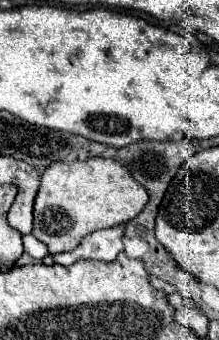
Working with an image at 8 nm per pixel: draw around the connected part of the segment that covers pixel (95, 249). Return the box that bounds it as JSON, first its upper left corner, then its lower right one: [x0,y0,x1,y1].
[54,227,124,265]

